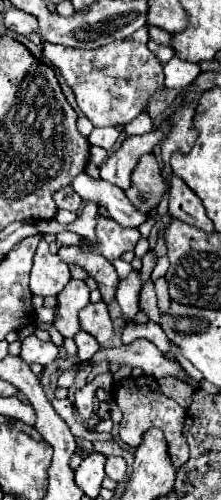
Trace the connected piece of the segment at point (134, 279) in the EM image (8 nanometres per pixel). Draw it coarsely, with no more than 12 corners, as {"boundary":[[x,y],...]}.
{"boundary":[[131,270],[119,280],[115,300],[123,316],[133,320],[141,292],[141,276]]}

